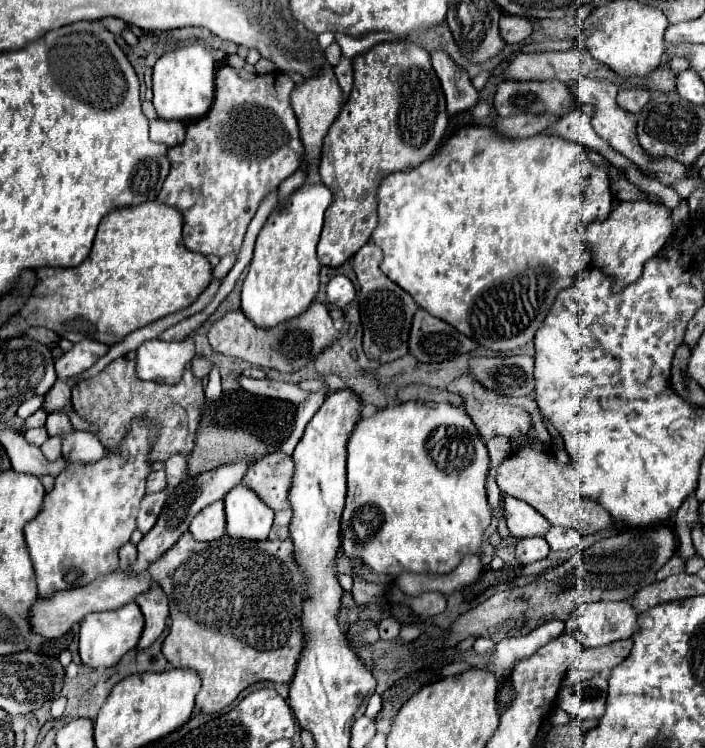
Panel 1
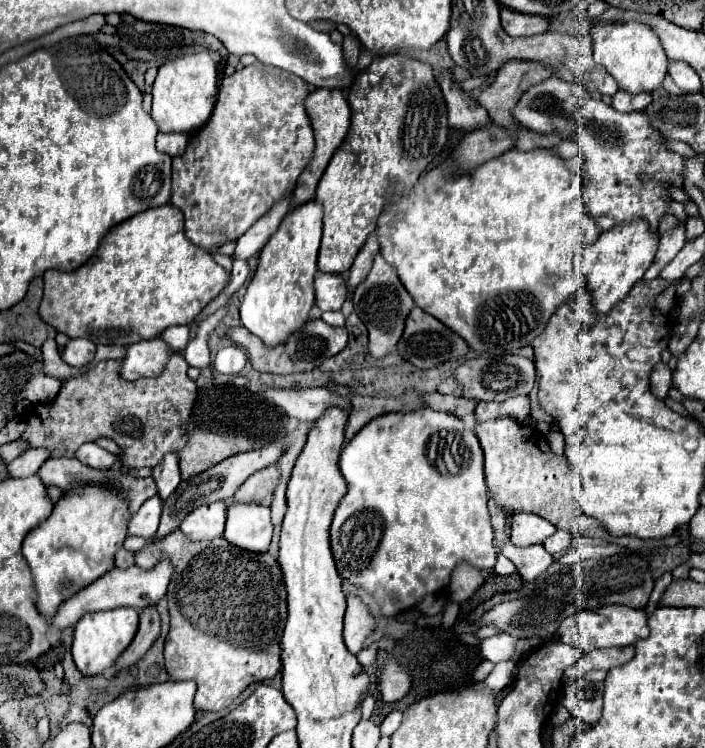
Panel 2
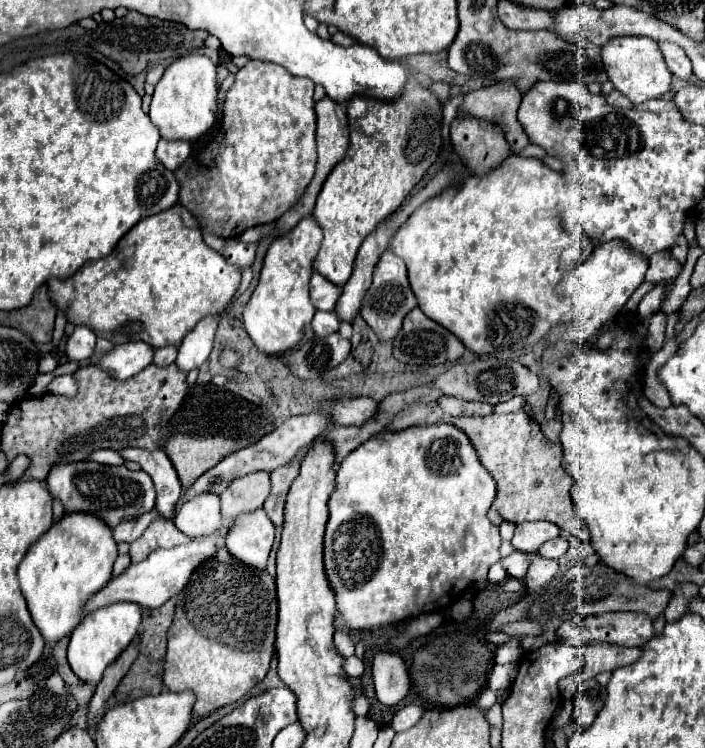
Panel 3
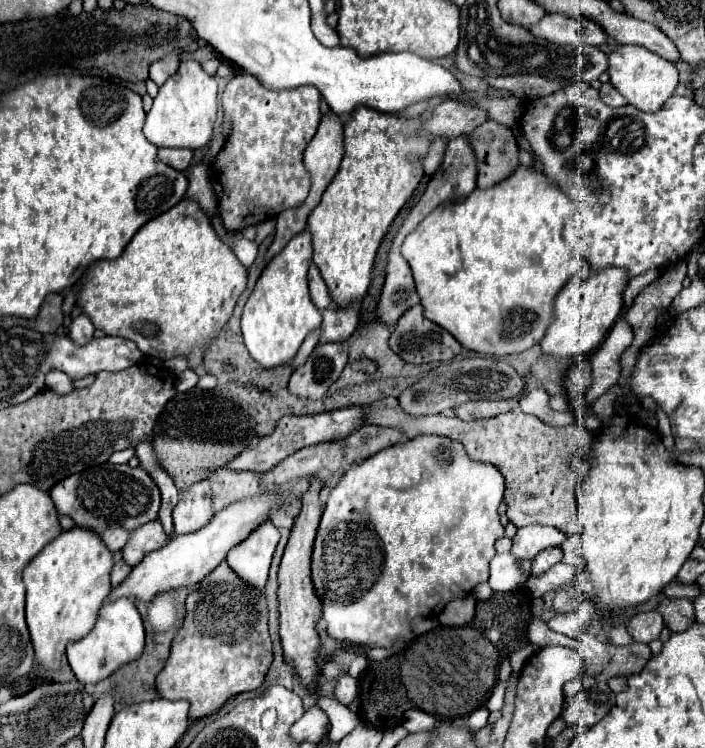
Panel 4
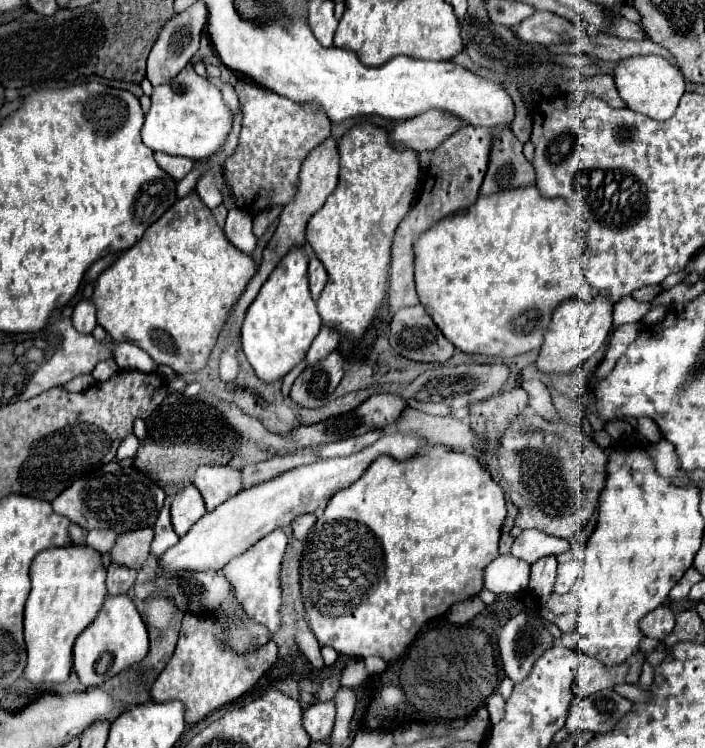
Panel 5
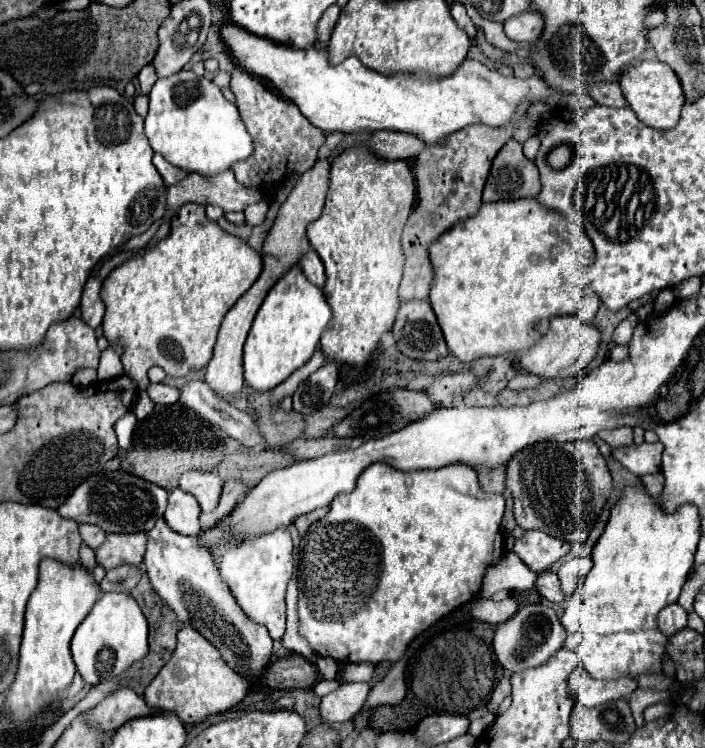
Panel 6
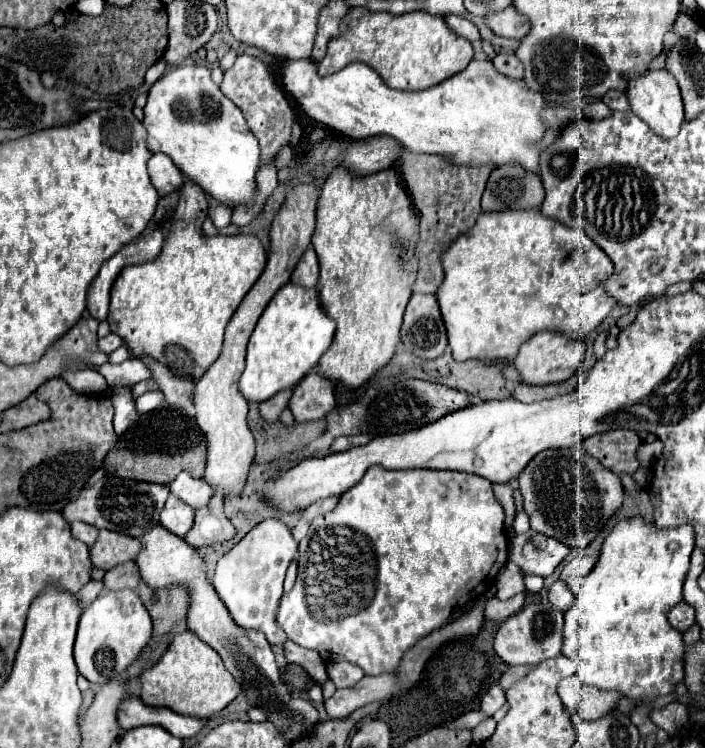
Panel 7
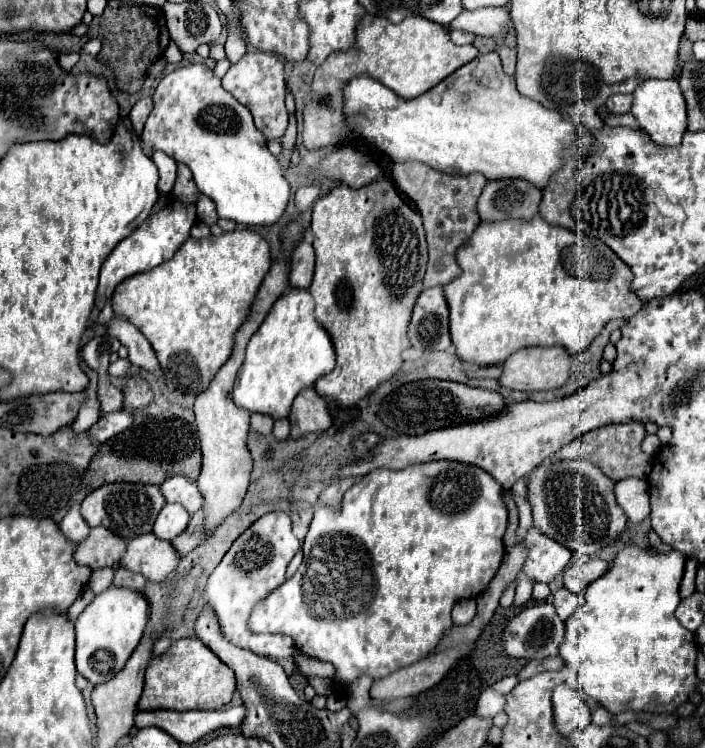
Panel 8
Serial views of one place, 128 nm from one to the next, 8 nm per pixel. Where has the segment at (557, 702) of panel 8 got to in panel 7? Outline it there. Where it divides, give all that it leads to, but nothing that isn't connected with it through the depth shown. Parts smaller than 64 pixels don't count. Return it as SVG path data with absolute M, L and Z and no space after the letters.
M568 676L560 682L558 694L570 714L580 714L584 720L598 720L602 714L612 710L622 694L596 690L594 686L584 686L576 676Z

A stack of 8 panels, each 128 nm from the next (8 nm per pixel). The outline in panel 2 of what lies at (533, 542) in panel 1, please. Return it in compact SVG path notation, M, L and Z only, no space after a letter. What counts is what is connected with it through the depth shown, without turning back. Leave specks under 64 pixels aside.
M506 544L502 548L502 554L514 562L514 566L520 572L520 576L526 582L536 580L554 562L554 558L544 550L542 544L535 544L528 547Z

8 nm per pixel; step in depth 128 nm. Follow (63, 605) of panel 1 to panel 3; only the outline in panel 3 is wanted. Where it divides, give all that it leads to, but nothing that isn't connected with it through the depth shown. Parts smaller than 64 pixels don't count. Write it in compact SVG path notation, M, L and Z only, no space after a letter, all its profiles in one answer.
M228 526L220 528L218 532L192 540L190 544L184 546L176 546L170 550L154 550L146 560L138 562L138 564L130 564L128 570L124 570L124 574L120 576L112 576L108 586L104 586L104 590L98 590L90 600L88 606L84 608L84 614L104 608L108 604L114 602L134 602L140 604L144 608L160 608L168 598L176 596L188 582L190 574L194 572L194 568L198 568L204 560L208 560L212 554L216 554L216 548L224 542L224 536L228 534Z

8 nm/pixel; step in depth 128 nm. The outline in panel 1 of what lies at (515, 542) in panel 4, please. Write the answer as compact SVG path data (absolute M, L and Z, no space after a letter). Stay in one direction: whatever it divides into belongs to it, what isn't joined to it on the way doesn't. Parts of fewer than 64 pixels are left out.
M504 496L504 520L510 528L510 534L514 538L530 538L530 536L544 536L550 528L550 522L546 522L530 504L524 500L518 500L514 496Z

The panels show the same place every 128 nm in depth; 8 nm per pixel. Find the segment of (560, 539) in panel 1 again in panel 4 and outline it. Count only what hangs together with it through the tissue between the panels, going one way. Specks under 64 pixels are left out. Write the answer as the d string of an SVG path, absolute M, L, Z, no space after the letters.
M548 548L544 552L540 552L534 558L534 566L532 566L532 574L540 576L542 572L546 572L550 566L558 564L562 560L562 548Z

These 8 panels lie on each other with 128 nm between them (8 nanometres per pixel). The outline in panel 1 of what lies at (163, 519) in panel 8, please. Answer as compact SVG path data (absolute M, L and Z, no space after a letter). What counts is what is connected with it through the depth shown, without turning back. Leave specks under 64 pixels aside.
M218 500L206 506L190 524L190 532L200 542L210 542L222 538L226 532L226 516L224 516L224 502Z

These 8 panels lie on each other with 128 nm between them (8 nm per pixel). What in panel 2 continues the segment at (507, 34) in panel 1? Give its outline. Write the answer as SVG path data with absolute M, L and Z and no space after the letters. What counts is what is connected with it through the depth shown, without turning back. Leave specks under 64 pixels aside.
M510 8L500 10L502 18L502 28L512 36L534 36L542 34L548 30L548 20L542 16L532 16L532 14L520 14Z

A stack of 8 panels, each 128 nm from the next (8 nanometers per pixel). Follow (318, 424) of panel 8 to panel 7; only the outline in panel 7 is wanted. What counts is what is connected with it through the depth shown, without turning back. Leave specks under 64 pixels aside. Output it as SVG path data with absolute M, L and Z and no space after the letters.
M310 372L294 390L290 398L290 410L294 420L306 422L324 418L334 408L334 386L318 372Z

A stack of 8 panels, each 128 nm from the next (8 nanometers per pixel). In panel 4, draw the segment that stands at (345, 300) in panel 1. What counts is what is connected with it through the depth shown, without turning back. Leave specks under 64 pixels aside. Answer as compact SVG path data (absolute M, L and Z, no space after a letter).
M314 264L310 266L308 282L310 282L310 296L312 296L312 302L316 304L318 310L326 310L326 308L332 304L332 300L330 300L330 294L328 294L328 286L322 282L322 276L320 276L320 272L316 270Z

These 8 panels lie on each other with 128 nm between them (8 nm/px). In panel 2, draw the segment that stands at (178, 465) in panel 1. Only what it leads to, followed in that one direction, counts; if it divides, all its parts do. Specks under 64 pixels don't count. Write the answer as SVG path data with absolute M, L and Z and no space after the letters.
M170 452L164 456L164 460L152 470L152 476L158 486L158 496L166 500L176 486L180 484L180 468L178 468L178 454Z

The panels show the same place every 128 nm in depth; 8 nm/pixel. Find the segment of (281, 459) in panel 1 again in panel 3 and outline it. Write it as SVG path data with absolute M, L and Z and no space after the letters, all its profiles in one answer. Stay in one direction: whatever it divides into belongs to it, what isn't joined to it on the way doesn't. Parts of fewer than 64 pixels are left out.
M254 472L242 478L236 478L226 492L220 496L222 502L222 516L234 518L242 512L252 512L262 508L266 496L270 494L270 474L268 472Z

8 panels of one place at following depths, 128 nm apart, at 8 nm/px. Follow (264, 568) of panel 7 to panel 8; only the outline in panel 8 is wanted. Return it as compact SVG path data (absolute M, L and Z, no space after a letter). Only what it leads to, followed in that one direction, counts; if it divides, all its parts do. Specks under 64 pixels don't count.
M270 512L262 516L260 520L256 520L256 524L252 524L236 538L222 562L210 574L206 586L206 602L218 614L220 628L230 642L270 658L286 658L294 654L292 638L288 638L286 634L254 634L248 628L248 618L252 606L256 606L260 598L266 598L272 590L276 590L276 586L284 582L286 566L298 550L300 542L292 534L292 524L286 512Z

